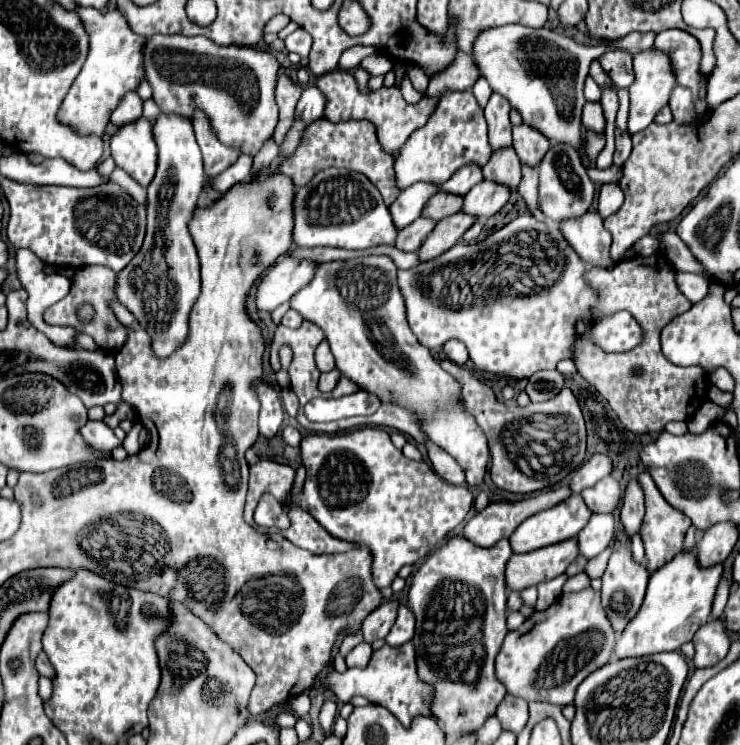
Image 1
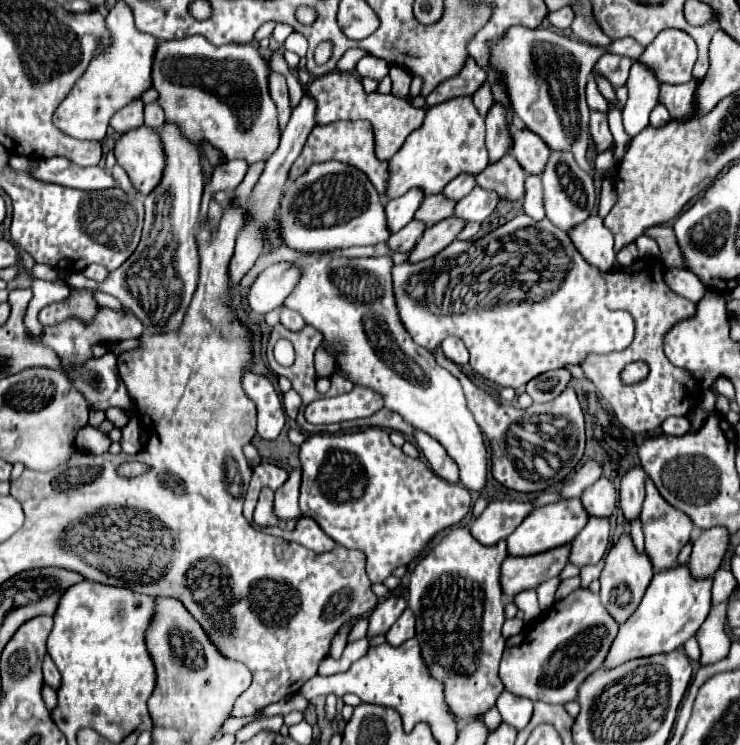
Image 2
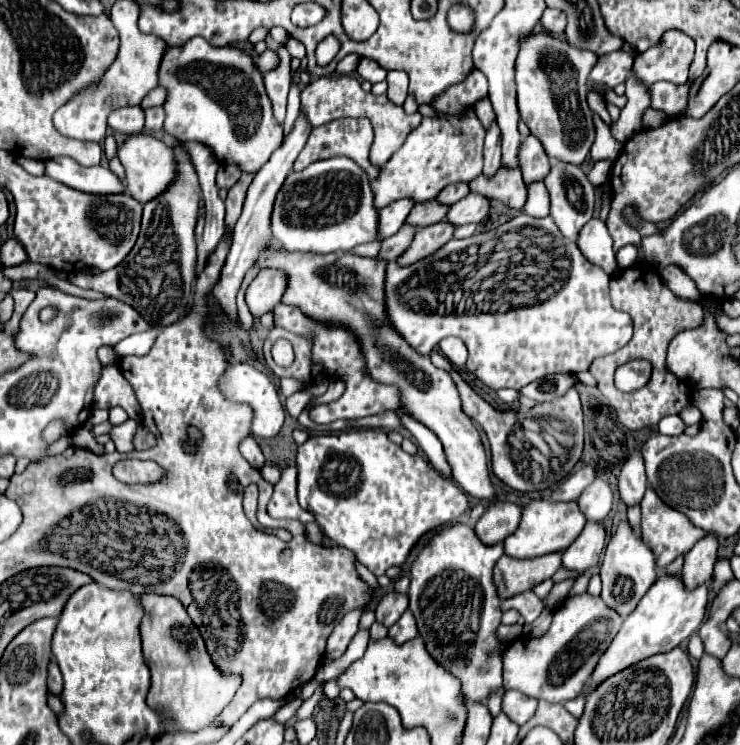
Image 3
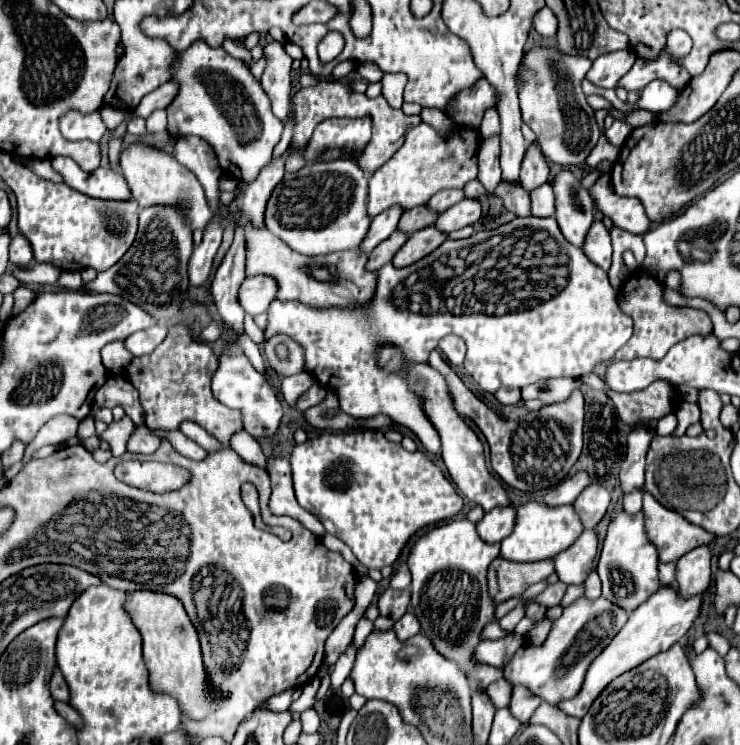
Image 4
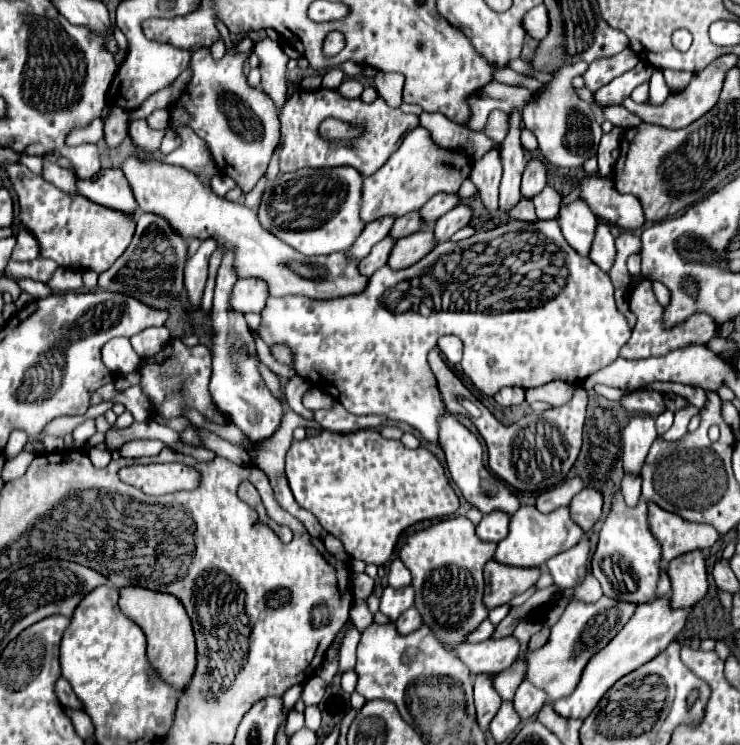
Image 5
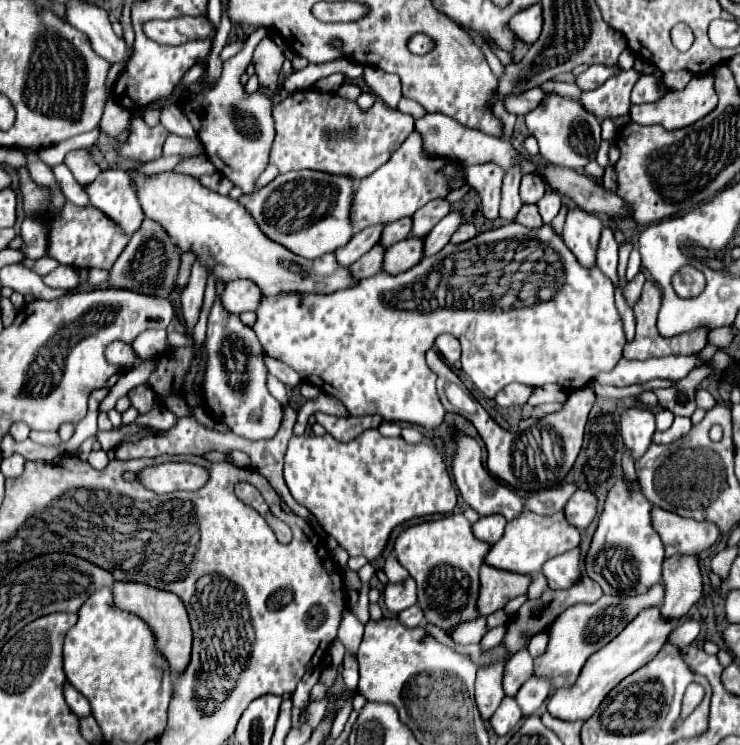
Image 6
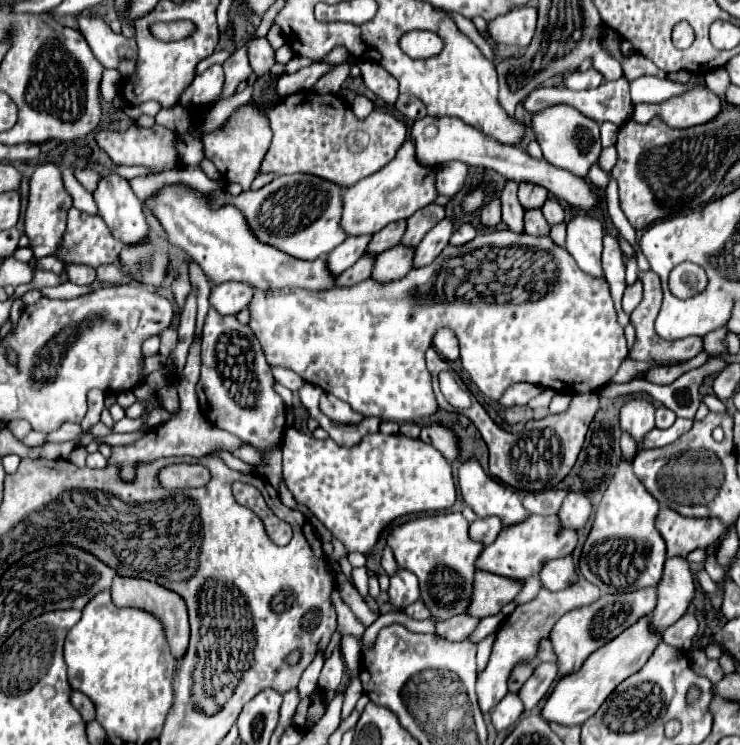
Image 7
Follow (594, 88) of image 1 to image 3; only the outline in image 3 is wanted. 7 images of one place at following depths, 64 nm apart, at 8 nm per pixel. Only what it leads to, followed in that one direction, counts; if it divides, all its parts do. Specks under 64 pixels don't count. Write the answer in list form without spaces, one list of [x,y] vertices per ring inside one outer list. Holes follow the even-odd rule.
[[[589,89],[587,93],[587,102],[593,112],[599,114],[606,124],[611,125],[611,117],[606,108],[605,100],[600,94],[593,89]]]

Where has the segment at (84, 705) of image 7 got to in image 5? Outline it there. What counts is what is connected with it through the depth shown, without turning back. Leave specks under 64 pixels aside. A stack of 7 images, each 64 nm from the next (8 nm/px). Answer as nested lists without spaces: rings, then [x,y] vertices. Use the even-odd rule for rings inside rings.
[[[58,678],[54,692],[56,692],[56,696],[58,696],[60,704],[64,704],[64,706],[70,706],[70,708],[80,708],[80,702],[78,702],[76,694],[72,692],[72,688],[70,688],[68,680],[64,680],[64,678]]]

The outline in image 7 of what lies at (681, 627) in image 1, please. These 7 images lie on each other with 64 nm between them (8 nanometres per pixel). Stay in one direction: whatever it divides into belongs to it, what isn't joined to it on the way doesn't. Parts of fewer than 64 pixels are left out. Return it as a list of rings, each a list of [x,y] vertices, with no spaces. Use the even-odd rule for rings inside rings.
[[[650,616],[640,618],[634,626],[630,626],[618,638],[614,638],[614,642],[608,642],[606,646],[602,646],[602,650],[596,650],[594,654],[590,654],[590,658],[584,662],[584,666],[576,674],[570,674],[558,680],[556,688],[552,690],[552,694],[548,696],[542,708],[544,720],[558,722],[564,726],[584,724],[622,680],[638,672],[648,662],[658,642],[660,642],[660,632],[654,632],[654,628],[650,626]]]

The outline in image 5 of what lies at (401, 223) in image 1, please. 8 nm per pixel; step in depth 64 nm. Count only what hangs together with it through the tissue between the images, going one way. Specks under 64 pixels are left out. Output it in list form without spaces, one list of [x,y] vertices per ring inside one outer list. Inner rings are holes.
[[[386,216],[386,218],[374,220],[374,222],[368,222],[366,228],[364,228],[364,232],[358,236],[358,240],[354,242],[354,246],[350,248],[350,256],[354,256],[354,258],[364,258],[366,254],[370,254],[372,246],[374,246],[376,242],[384,240],[384,238],[390,234],[390,226],[394,224],[394,220],[396,220],[396,218]]]

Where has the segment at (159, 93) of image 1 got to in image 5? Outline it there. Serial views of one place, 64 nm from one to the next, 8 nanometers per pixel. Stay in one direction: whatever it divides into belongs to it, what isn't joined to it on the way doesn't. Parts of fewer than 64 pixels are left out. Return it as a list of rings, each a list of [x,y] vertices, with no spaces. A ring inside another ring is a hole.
[[[196,48],[188,66],[188,70],[192,72],[190,82],[184,88],[182,96],[174,103],[174,110],[182,110],[182,116],[172,118],[174,126],[190,126],[202,140],[206,140],[220,172],[230,176],[242,188],[242,192],[248,192],[266,174],[270,156],[280,142],[280,130],[278,112],[270,102],[270,96],[266,96],[260,88],[252,88],[248,84],[248,78],[244,74],[244,60],[246,54],[224,54],[220,60],[214,60],[210,48]]]

